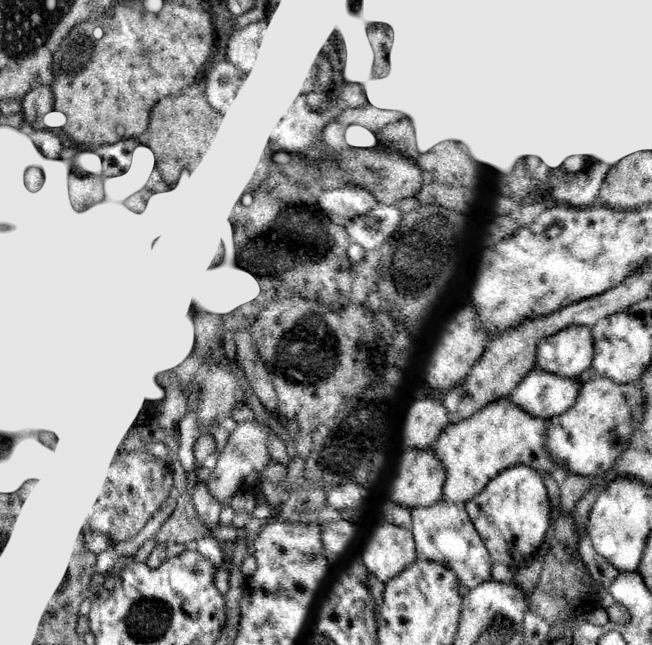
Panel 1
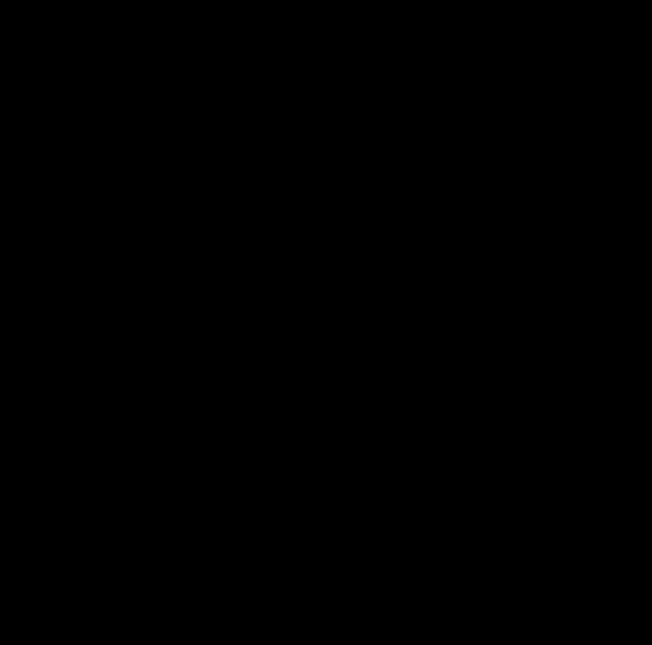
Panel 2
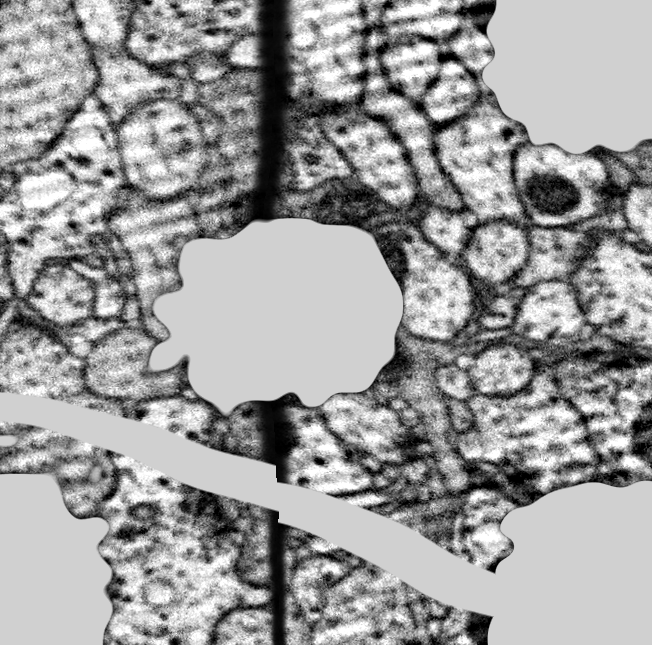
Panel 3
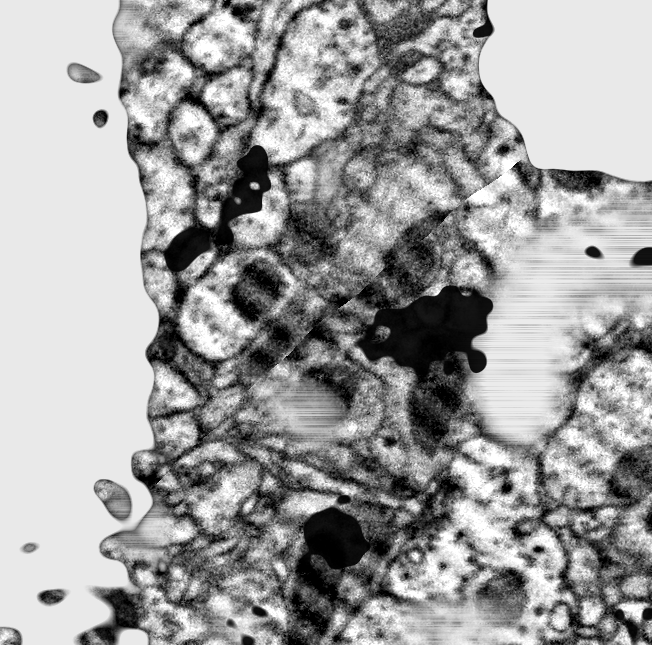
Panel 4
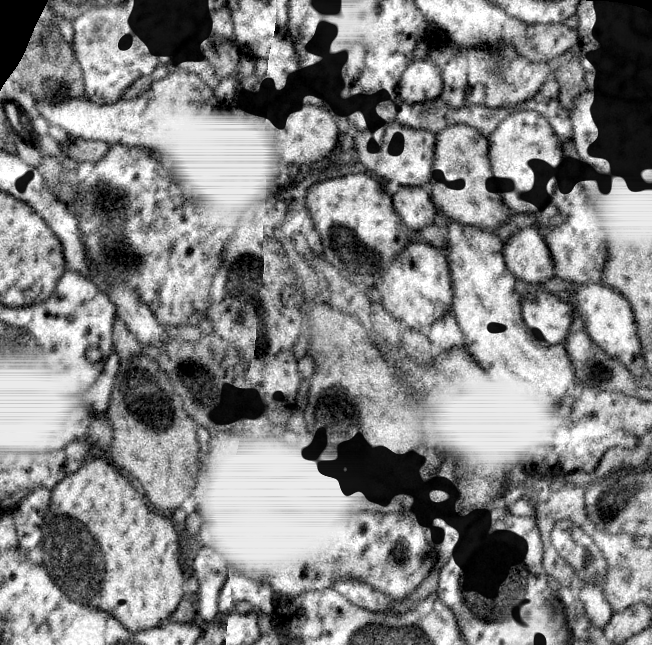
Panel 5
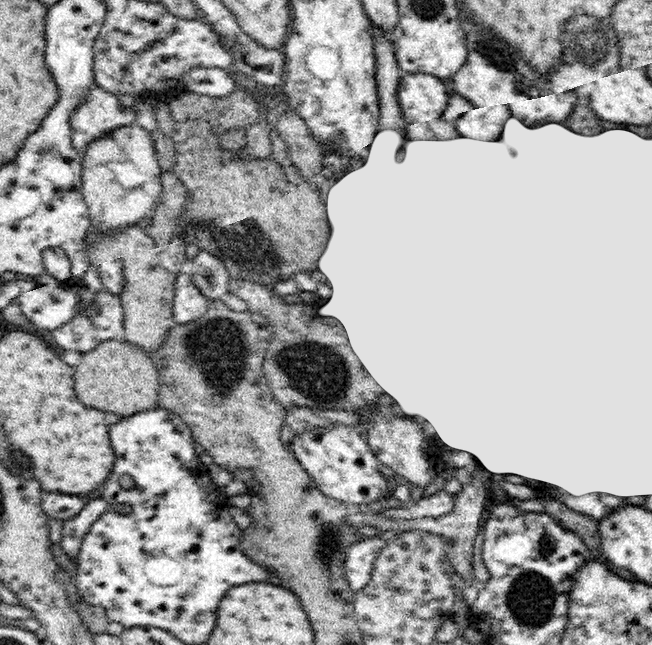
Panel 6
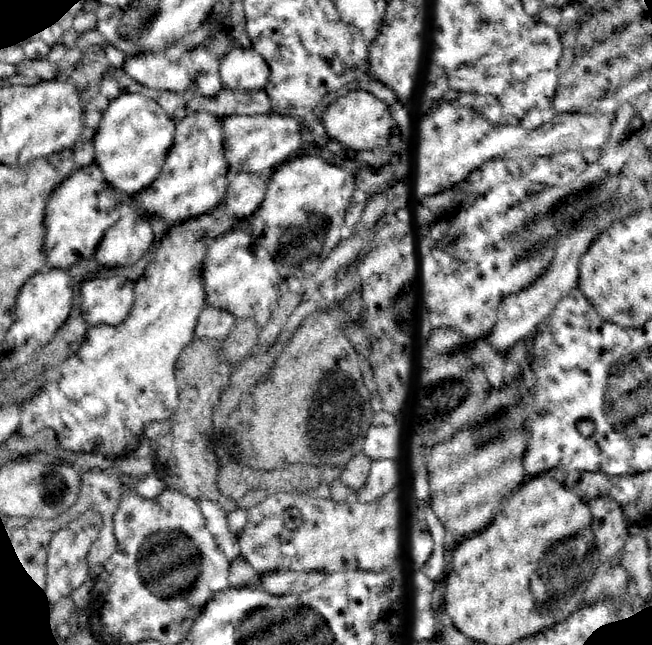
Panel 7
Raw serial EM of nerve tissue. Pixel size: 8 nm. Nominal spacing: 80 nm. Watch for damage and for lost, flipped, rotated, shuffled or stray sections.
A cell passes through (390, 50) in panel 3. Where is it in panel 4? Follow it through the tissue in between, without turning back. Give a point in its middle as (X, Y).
(225, 97)

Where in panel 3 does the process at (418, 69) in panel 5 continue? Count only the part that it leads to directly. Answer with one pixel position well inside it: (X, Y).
(549, 313)

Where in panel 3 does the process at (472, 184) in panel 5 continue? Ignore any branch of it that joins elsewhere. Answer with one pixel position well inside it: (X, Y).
(477, 153)

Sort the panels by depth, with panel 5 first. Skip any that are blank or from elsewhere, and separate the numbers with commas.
5, 7, 4, 1, 6, 3

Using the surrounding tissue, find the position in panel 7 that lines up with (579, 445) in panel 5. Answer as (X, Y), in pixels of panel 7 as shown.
(81, 425)

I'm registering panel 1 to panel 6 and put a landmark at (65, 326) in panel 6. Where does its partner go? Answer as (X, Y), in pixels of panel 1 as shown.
(231, 72)

